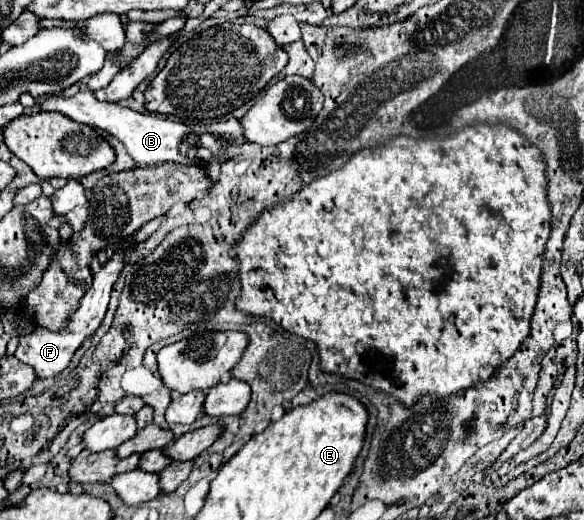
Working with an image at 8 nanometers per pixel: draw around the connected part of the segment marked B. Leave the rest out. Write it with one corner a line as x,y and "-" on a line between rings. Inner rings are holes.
90,90
86,92
78,92
72,98
60,98
60,96
50,96
44,104
42,110
50,110
50,112
60,112
68,118
72,118
74,122
86,124
86,126
94,126
100,132
108,132
110,136
114,136
118,142
124,144
128,156
136,162
136,166
150,166
150,164
160,164
160,162
176,162
176,164
198,164
204,166
204,160
196,156
196,146
198,146
198,138
204,132
210,132
214,136
224,138
224,148
222,148
222,156
230,158
232,154
236,154
236,148
244,144
242,138
242,128
238,120
224,120
222,128
218,128
218,124
210,124
210,126
202,126
202,124
182,124
182,122
174,122
170,118
164,116
156,116
156,114
140,114
136,110
130,110
126,106
120,104
112,104
112,102
100,102
94,98
94,94

